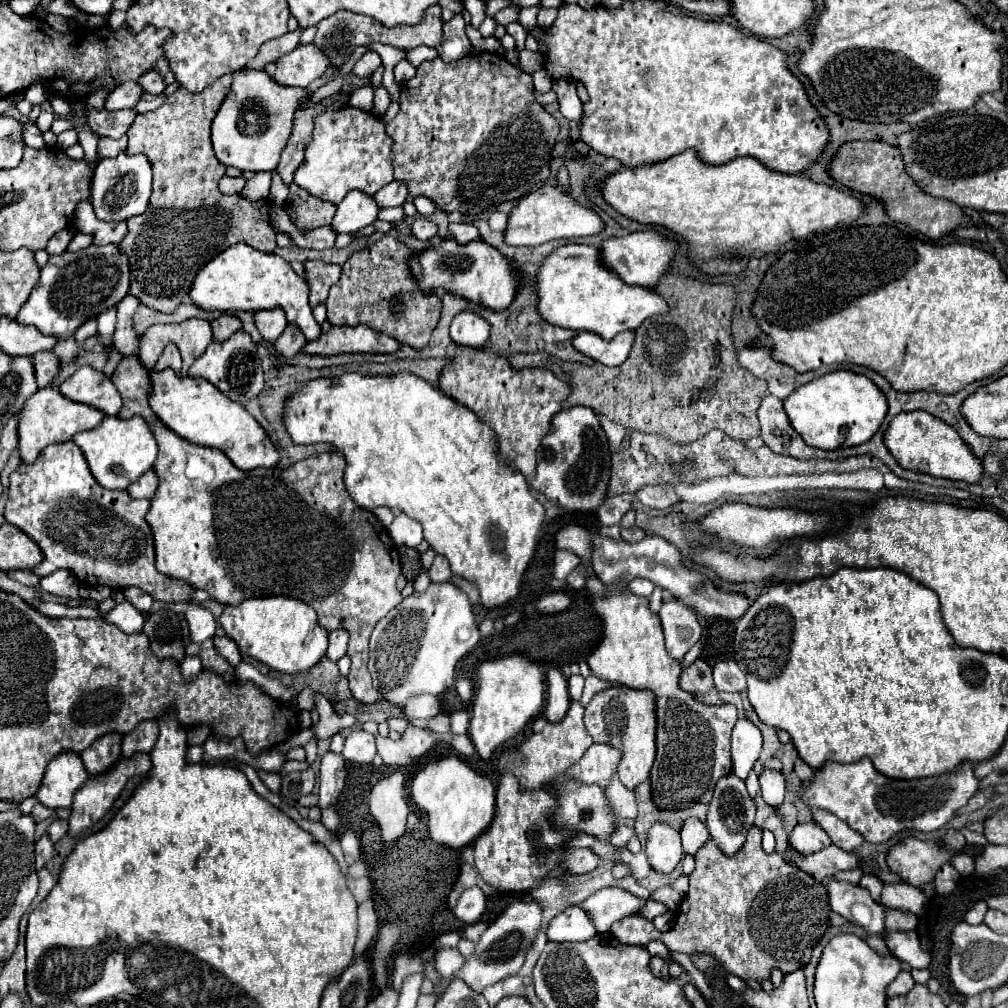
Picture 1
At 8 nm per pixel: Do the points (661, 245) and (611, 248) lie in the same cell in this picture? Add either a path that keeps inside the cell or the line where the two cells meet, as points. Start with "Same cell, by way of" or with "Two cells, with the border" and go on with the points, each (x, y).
Same cell, by way of (615, 245)

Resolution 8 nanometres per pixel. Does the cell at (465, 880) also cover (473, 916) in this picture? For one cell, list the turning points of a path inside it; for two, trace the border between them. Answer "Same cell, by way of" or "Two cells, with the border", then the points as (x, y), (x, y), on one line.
Two cells, with the border (452, 910), (457, 906), (458, 898), (460, 898), (462, 892), (464, 892), (464, 890), (467, 890), (468, 888), (471, 888), (472, 886), (477, 885)

